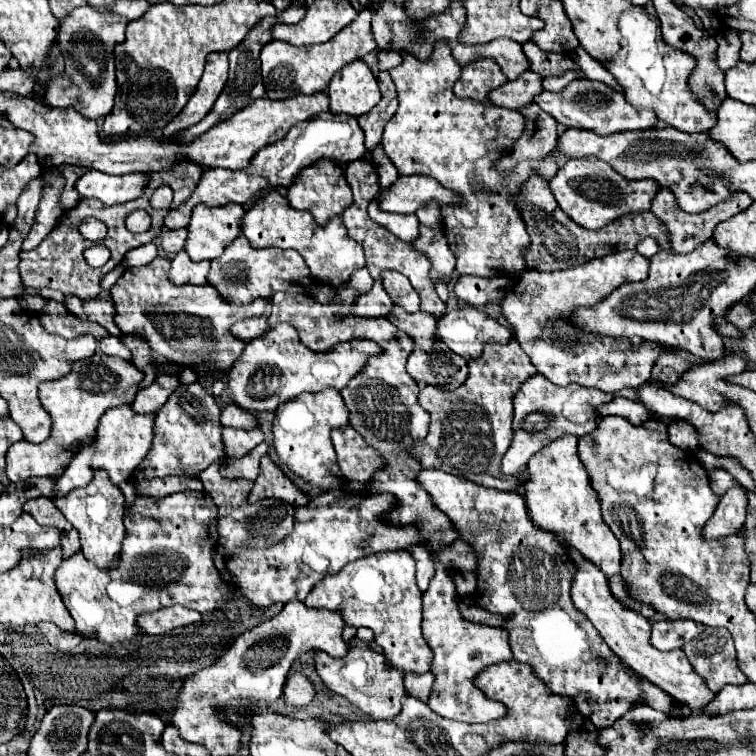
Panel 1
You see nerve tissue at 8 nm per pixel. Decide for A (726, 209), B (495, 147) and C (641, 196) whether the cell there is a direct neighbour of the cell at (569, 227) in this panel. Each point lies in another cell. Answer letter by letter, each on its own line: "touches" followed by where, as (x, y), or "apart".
A: touches (662, 227)
B: touches (521, 217)
C: touches (580, 224)

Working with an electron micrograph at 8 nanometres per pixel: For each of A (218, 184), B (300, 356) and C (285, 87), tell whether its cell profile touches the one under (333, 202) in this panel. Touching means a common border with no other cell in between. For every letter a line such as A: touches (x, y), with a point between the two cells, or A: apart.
A: touches (314, 164)
B: apart
C: apart

